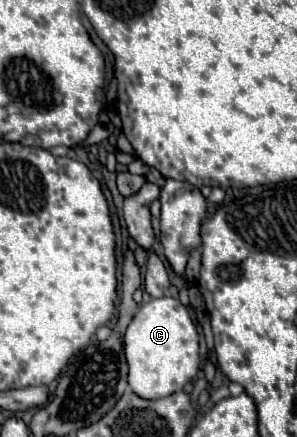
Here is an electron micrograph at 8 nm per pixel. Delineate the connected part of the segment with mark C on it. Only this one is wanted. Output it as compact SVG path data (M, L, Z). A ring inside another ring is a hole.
M153 298L141 304L125 330L123 346L129 364L129 386L141 398L157 400L175 394L199 370L199 334L177 298Z

